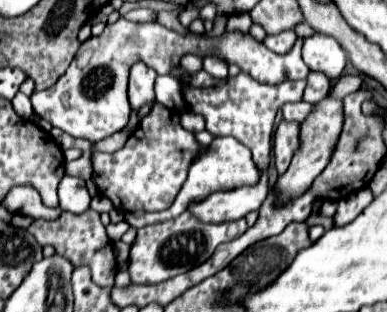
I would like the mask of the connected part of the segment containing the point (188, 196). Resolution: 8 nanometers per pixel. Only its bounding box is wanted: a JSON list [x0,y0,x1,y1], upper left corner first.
[124,137,260,229]

